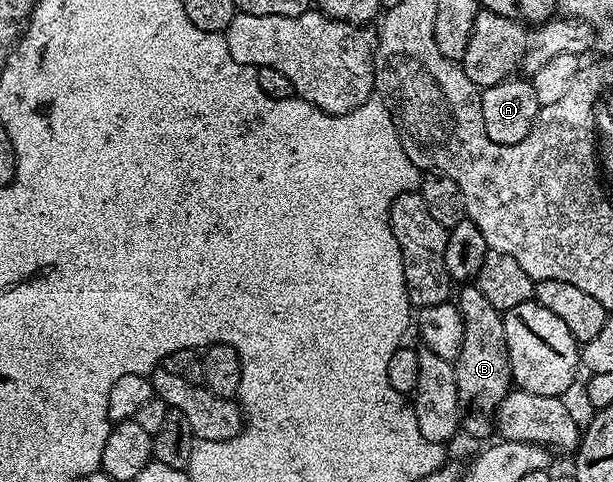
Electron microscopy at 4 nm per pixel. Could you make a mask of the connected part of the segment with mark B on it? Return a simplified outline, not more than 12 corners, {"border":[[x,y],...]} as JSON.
{"border":[[476,286],[463,314],[457,375],[463,432],[493,436],[513,375],[505,317]]}

